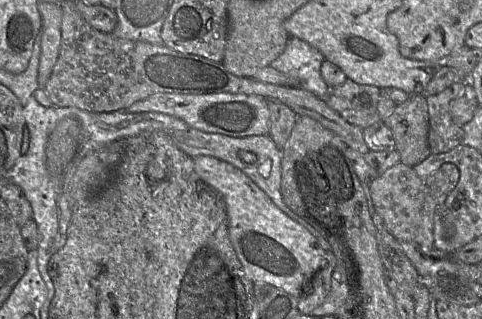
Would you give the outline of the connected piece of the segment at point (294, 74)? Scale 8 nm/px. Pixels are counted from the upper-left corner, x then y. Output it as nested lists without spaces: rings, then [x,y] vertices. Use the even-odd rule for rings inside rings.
[[[289,37],[284,51],[269,66],[290,79],[292,85],[289,87],[299,87],[313,93],[321,99],[325,99],[330,93],[330,88],[322,78],[320,71],[324,60],[325,57],[323,54],[307,42],[299,38]]]

